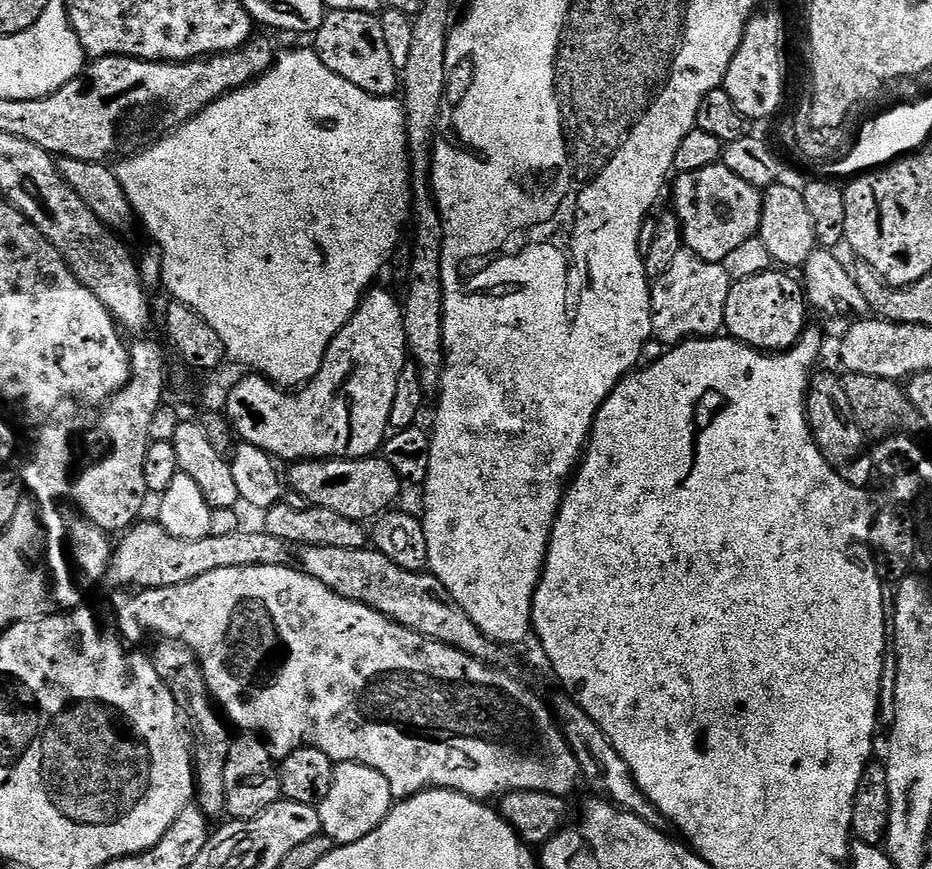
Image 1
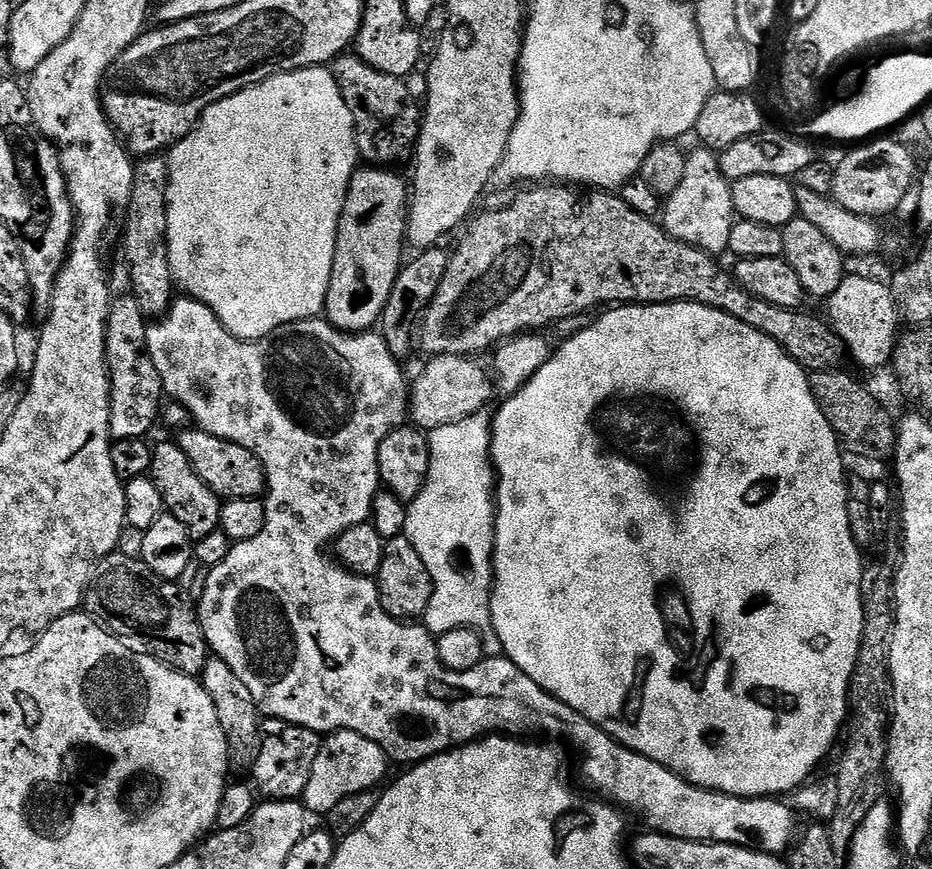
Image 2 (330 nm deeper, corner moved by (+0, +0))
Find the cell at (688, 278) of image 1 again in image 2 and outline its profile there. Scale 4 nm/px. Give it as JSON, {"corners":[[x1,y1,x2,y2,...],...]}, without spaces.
{"corners":[[703,146,697,149,696,153,688,156,686,178,682,178,678,190,674,190,674,194,667,197,666,207,662,212,662,227,672,239,720,258,728,252,730,230,736,211,732,201,732,184,722,174,717,153,709,152]]}

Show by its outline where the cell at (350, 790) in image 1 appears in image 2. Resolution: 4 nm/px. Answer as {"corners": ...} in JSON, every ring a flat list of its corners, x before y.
{"corners":[[353,731,331,733,321,743,318,758,314,758,314,770,310,770,310,782,306,782,302,803,309,813,327,814,334,810,334,806,338,806,338,802,343,802,354,794,371,792,383,785,388,767,390,761,378,742,370,742,370,738,362,738,362,734]]}

